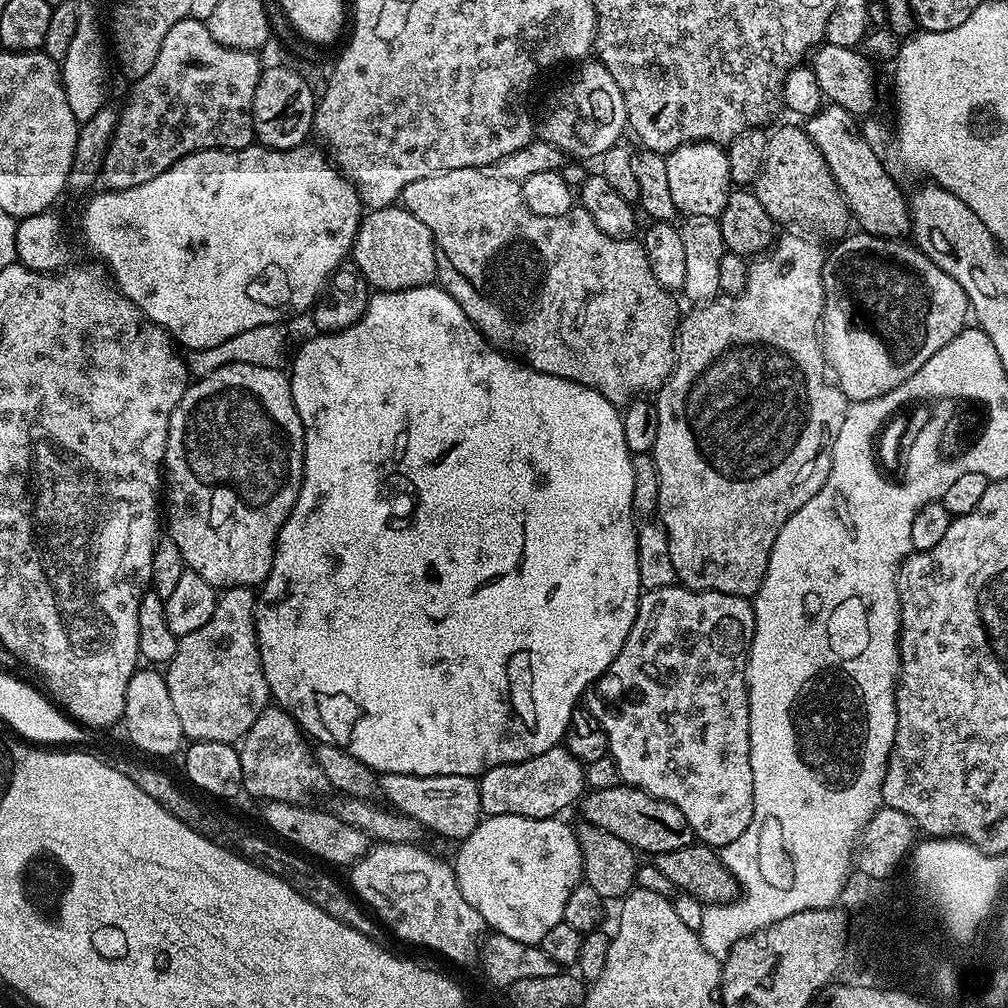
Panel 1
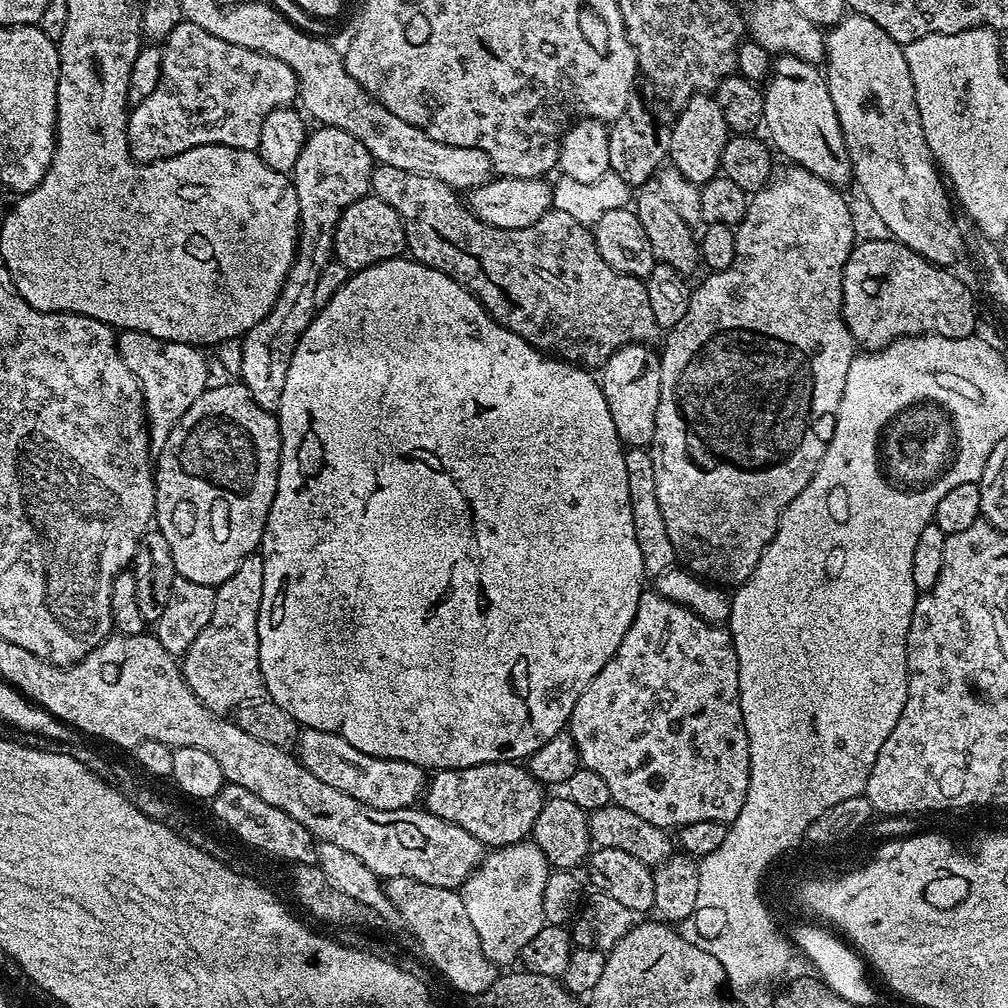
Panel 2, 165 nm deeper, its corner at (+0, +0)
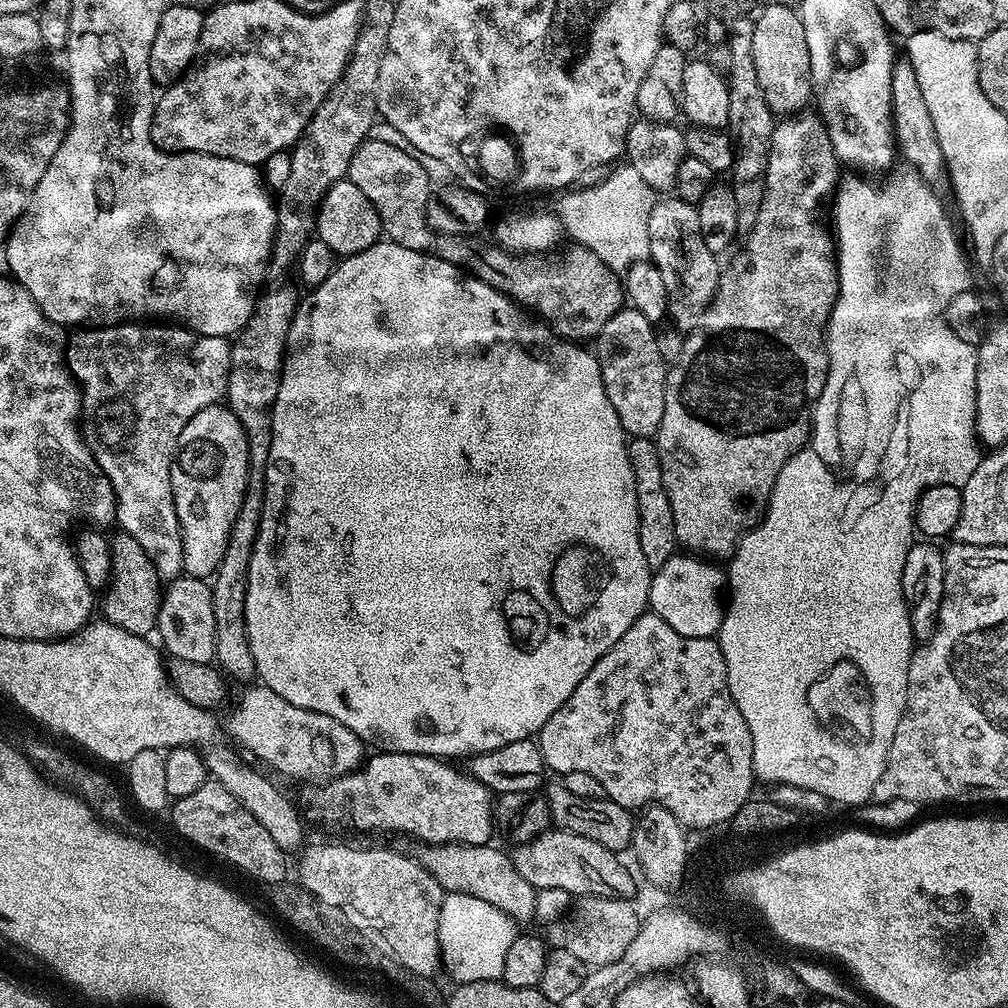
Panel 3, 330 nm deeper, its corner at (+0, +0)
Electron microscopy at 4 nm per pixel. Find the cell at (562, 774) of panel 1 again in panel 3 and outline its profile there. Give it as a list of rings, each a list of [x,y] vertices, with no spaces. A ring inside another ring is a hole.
[[[377,751],[369,755],[364,763],[354,771],[348,772],[345,776],[339,776],[336,780],[329,780],[321,783],[308,796],[308,812],[320,824],[341,824],[344,828],[353,828],[356,832],[405,832],[408,836],[413,836],[424,846],[434,844],[488,844],[491,841],[492,828],[494,829],[494,794],[482,782],[478,782],[467,771],[459,772],[456,768],[451,768],[451,763],[435,756],[419,756],[418,754],[406,754],[405,752],[385,752]]]

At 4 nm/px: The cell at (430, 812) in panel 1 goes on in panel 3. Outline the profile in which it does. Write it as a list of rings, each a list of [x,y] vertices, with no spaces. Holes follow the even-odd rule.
[[[255,687],[246,689],[240,701],[233,706],[228,716],[228,732],[250,755],[257,756],[261,765],[269,764],[274,771],[293,776],[296,780],[327,782],[345,776],[364,763],[364,741],[346,730],[342,722],[330,718],[330,714],[290,706],[290,702],[286,702],[286,698],[278,698],[274,690]]]

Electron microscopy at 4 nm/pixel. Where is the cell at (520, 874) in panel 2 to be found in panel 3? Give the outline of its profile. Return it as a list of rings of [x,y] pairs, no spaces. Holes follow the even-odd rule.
[[[454,892],[445,895],[440,903],[440,913],[436,915],[436,942],[442,968],[448,971],[449,978],[456,984],[501,979],[510,942],[514,942],[516,935],[517,921],[498,910],[498,906],[482,902],[482,898]]]

